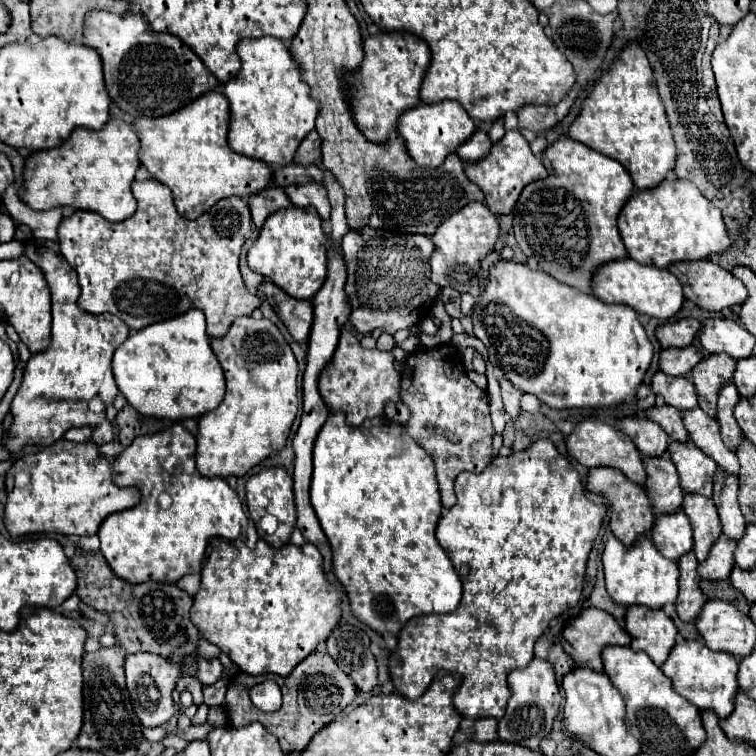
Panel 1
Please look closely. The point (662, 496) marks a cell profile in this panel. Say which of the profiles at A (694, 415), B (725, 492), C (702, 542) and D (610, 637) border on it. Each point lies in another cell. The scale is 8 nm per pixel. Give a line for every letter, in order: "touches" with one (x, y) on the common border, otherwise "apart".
A: apart
B: apart
C: touches (682, 501)
D: apart

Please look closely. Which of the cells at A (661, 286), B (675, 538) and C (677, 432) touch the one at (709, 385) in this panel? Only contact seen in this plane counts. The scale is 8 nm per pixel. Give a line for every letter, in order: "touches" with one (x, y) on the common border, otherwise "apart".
A: apart
B: apart
C: apart

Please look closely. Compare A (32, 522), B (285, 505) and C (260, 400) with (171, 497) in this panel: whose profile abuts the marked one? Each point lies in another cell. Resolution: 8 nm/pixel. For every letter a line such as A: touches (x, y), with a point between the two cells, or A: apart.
A: touches (121, 487)
B: touches (246, 511)
C: touches (196, 465)

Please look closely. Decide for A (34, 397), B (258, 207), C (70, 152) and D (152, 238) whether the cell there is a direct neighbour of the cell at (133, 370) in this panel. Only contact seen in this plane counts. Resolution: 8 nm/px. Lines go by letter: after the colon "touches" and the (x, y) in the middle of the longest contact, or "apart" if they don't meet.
A: touches (111, 363)
B: apart
C: apart
D: touches (177, 316)

